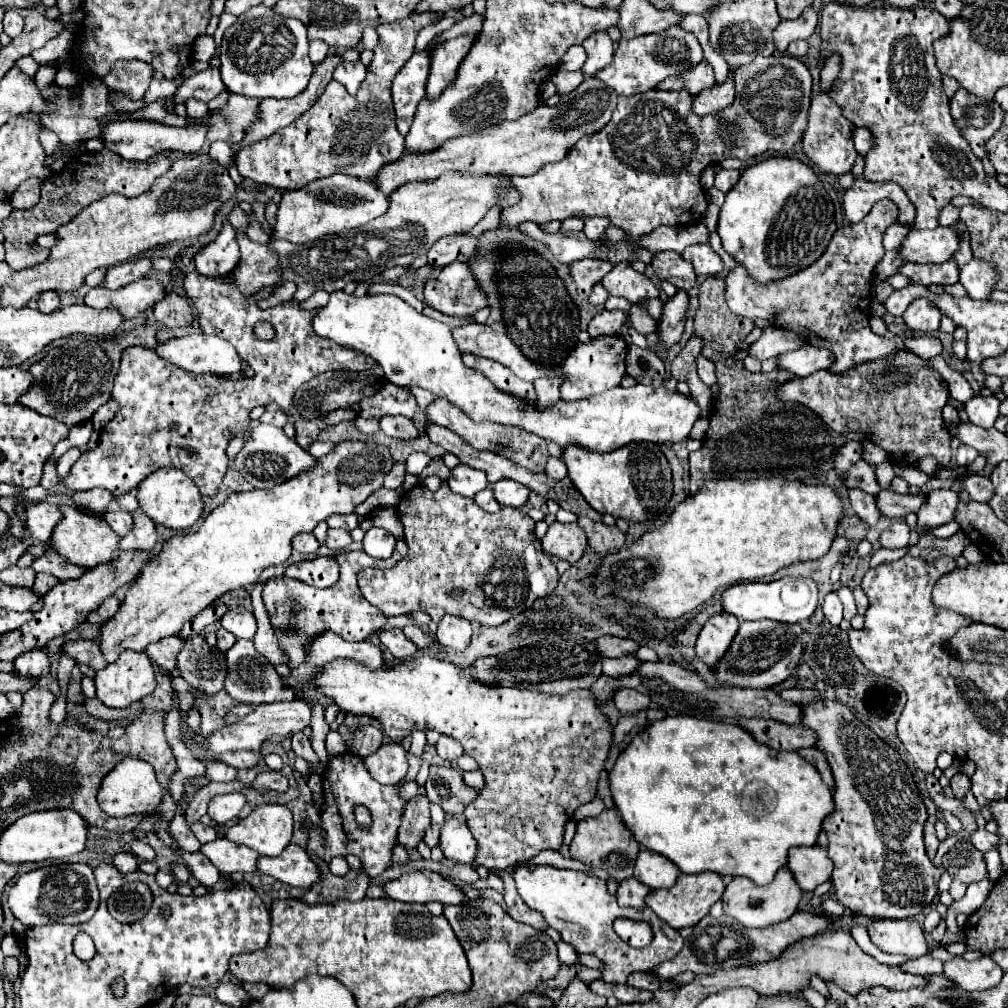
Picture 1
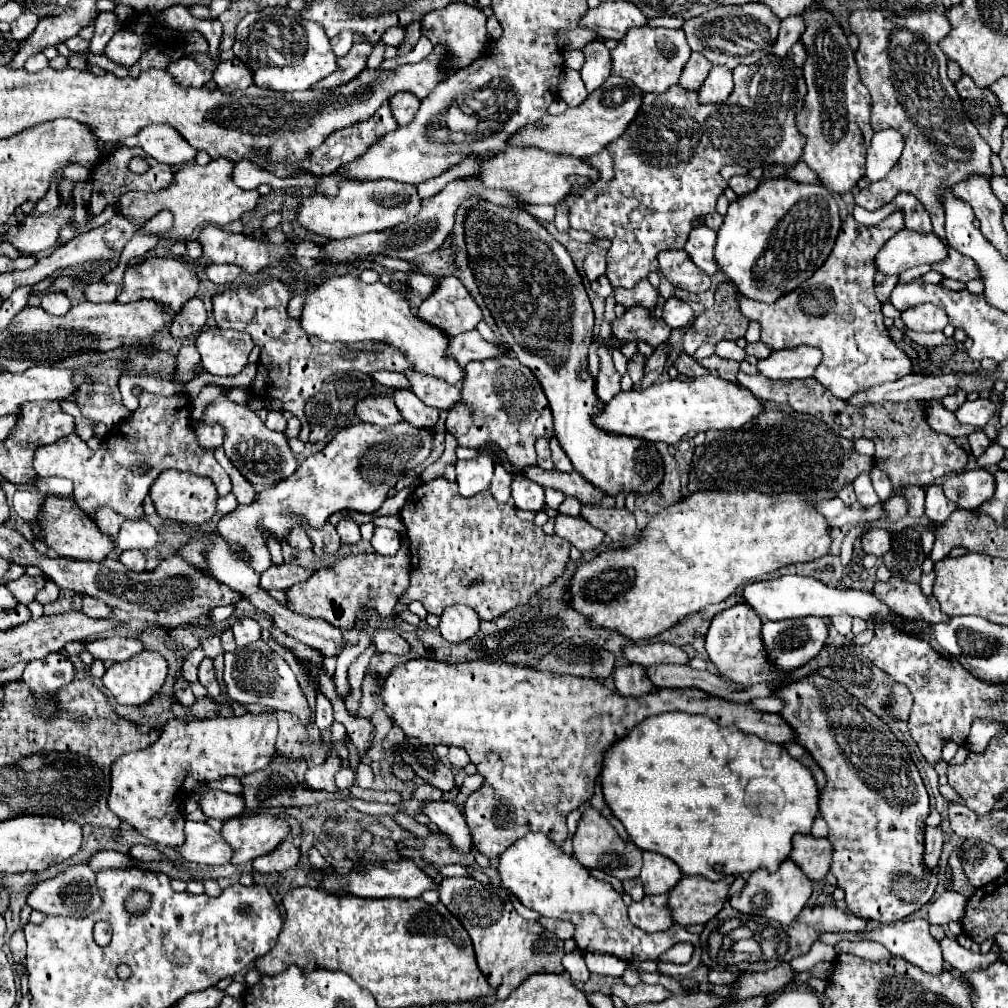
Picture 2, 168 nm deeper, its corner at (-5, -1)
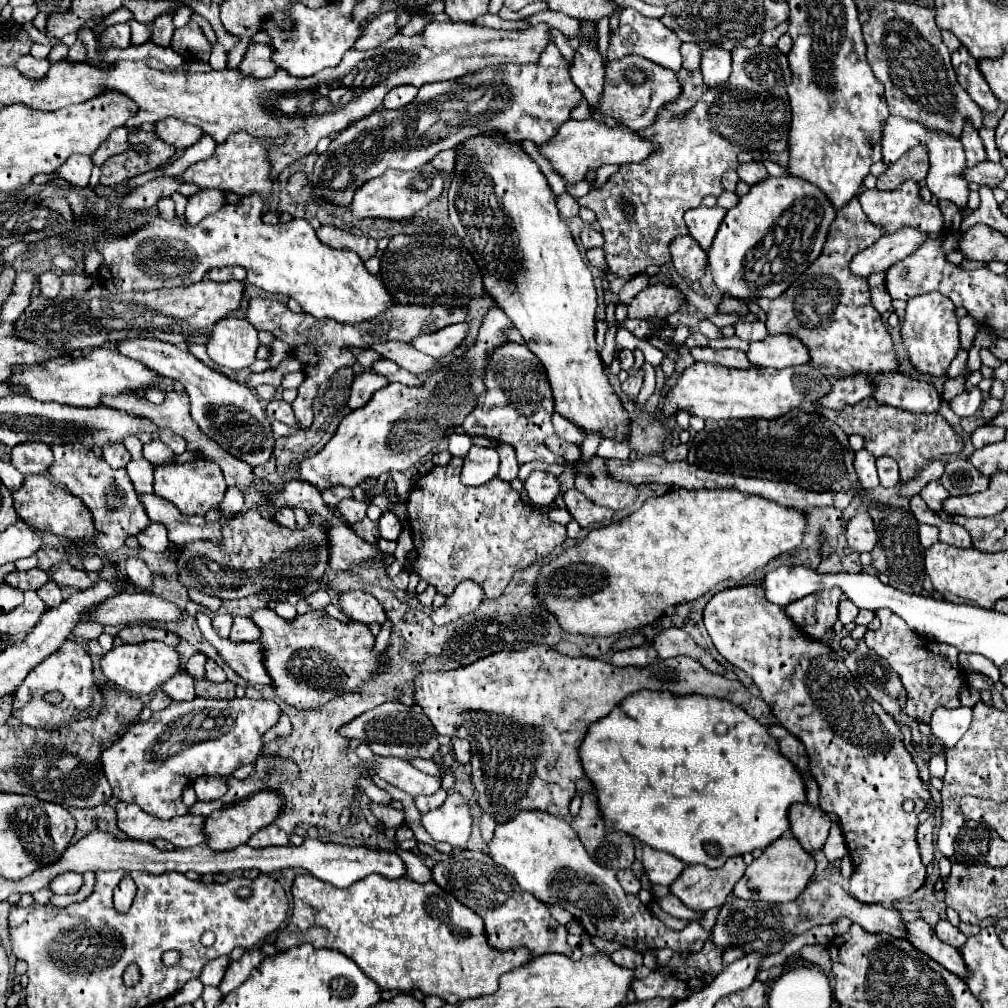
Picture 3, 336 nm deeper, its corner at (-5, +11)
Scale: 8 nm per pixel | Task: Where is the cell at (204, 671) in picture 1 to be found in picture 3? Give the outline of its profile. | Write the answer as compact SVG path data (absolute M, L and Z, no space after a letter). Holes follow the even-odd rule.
M207 659L207 663L205 663L205 677L207 677L209 681L213 681L213 683L223 683L223 681L227 681L223 669L221 669L213 659Z

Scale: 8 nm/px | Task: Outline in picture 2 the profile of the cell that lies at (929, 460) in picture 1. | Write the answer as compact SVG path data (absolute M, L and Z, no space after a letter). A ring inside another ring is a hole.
M971 469L945 479L943 491L959 509L975 509L995 493L995 479L985 469Z

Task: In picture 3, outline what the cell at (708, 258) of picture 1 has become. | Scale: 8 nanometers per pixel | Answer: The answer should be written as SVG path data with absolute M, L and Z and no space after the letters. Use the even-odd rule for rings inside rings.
M703 205L697 209L689 209L685 213L689 235L701 245L703 251L709 251L725 213L727 211L723 207L703 207Z

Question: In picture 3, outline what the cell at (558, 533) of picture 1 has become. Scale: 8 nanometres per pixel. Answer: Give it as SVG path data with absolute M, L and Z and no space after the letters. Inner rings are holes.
M569 489L563 495L563 505L565 509L571 513L571 517L585 529L593 523L601 523L601 521L609 521L613 517L613 513L605 507L599 507L591 501L587 501L581 493L577 493L577 489Z

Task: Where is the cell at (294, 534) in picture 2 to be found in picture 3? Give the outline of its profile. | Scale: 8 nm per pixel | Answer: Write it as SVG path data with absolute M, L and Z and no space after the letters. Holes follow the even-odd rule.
M281 509L281 511L275 515L275 519L277 519L281 525L289 527L289 529L295 529L295 527L297 527L297 523L295 523L295 513L293 513L291 509Z

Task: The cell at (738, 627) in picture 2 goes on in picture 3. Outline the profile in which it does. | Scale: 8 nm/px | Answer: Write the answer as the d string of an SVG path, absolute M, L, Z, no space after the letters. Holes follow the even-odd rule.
M759 583L719 591L707 603L703 619L715 649L731 665L743 671L747 663L747 673L755 679L755 683L759 681L757 687L765 701L773 705L773 713L779 725L783 725L789 733L803 741L809 755L811 775L819 785L819 805L823 811L831 811L839 817L839 829L845 837L849 857L855 865L849 881L851 895L861 903L879 905L891 905L913 895L927 879L927 867L921 861L917 843L917 815L925 809L931 795L919 777L919 769L913 757L903 745L903 733L893 717L853 679L843 659L833 653L831 647L807 639L791 623L783 609L777 609L777 605L767 601ZM905 799L911 799L915 803L915 809L911 813L905 813L901 809Z

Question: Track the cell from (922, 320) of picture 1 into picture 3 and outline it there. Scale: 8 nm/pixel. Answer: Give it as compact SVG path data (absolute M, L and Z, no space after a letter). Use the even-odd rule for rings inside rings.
M925 293L925 295L917 295L909 299L905 321L901 325L901 335L903 335L903 343L909 351L913 365L921 373L931 373L931 375L945 373L949 363L959 351L957 317L955 317L953 303L941 293Z

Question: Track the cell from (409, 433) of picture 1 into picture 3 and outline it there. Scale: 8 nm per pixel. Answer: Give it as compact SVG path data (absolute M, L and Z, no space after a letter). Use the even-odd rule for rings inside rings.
M367 371L367 373L361 373L355 377L353 381L353 387L351 387L351 397L349 397L349 407L351 409L359 409L363 407L371 395L383 387L387 387L389 381L385 381L385 377L381 377L379 373L373 373L373 371Z

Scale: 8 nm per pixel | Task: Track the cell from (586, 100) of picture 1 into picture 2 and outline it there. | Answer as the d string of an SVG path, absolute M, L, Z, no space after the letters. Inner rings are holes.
M611 75L597 91L593 91L579 107L567 109L563 115L553 117L545 115L545 121L541 125L531 125L529 129L521 129L511 145L519 147L539 147L551 153L573 153L577 157L591 157L599 151L603 151L611 141L617 141L629 127L629 123L637 117L641 109L643 91L633 85L631 81L625 81L623 77Z

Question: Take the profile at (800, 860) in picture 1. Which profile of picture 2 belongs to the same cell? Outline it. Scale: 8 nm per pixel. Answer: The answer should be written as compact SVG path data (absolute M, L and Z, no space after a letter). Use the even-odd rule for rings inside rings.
M795 835L793 837L793 851L791 859L801 867L801 871L811 881L825 879L829 865L831 865L831 843L827 837L813 837L813 835Z

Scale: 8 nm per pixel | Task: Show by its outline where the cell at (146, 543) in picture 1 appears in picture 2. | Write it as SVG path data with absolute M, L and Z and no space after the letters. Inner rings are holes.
M123 551L119 555L119 561L129 569L129 571L135 571L135 573L143 573L145 571L145 557L147 553L137 553L135 551Z

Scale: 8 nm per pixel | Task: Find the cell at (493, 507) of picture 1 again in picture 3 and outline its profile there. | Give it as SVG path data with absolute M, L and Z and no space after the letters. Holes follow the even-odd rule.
M499 443L497 447L497 453L501 457L501 465L499 465L499 479L503 481L513 481L517 479L517 471L519 471L519 463L515 459L515 451L511 445L505 445L505 443Z

